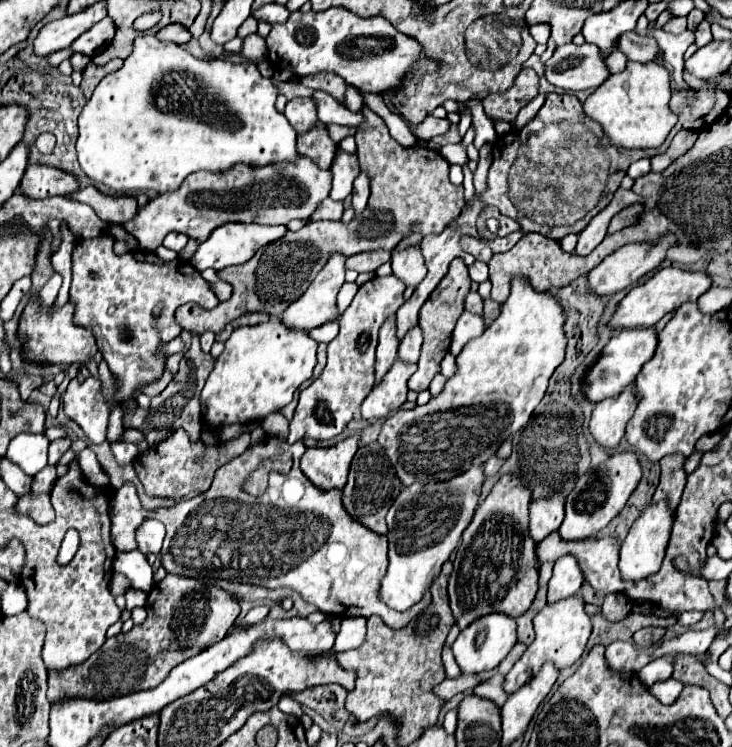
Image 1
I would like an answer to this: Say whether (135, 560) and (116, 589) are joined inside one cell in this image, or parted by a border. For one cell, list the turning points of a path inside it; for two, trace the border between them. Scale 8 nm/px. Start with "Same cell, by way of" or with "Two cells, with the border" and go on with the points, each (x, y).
Two cells, with the border (114, 572), (122, 573), (130, 581), (130, 587)

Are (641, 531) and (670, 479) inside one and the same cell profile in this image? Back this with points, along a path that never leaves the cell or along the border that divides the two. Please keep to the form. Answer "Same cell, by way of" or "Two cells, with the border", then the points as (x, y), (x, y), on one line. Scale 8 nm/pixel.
Two cells, with the border (652, 504), (657, 504), (665, 500), (668, 503), (669, 511), (671, 511), (672, 514), (674, 514)

